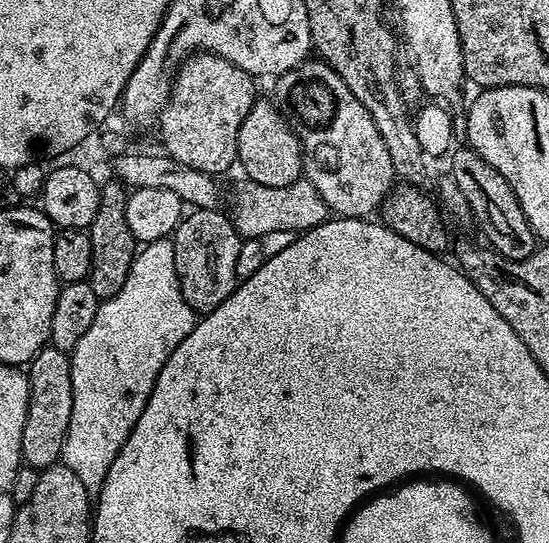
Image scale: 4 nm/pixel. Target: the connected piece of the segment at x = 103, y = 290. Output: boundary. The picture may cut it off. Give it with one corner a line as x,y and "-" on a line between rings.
120,182
100,185
101,197
99,206
95,210
95,218
87,229
91,238
91,270
89,271
89,285
95,290
98,301
110,300
119,290
123,290
123,282
127,282
127,274
131,270
131,262
139,251
139,243
127,224
125,201
127,189

